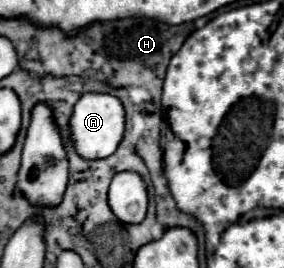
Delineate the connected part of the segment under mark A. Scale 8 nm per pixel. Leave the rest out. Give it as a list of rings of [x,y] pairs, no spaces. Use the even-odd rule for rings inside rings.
[[[83,93],[81,99],[75,103],[73,115],[69,119],[69,139],[77,155],[89,161],[103,159],[115,153],[119,141],[123,139],[123,129],[125,129],[125,109],[117,97],[105,93]]]

